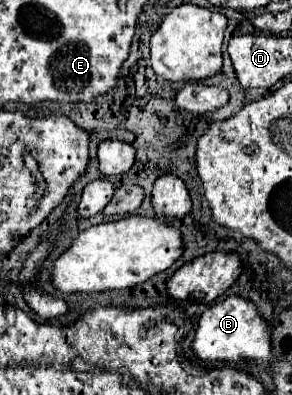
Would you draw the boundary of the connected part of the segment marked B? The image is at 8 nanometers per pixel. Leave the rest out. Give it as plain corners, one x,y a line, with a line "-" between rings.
228,295
224,301
216,301
200,317
198,331
194,337
196,355
208,363
212,361
240,361
240,359
262,359
270,361
272,357
272,325
262,319
262,315
240,295

